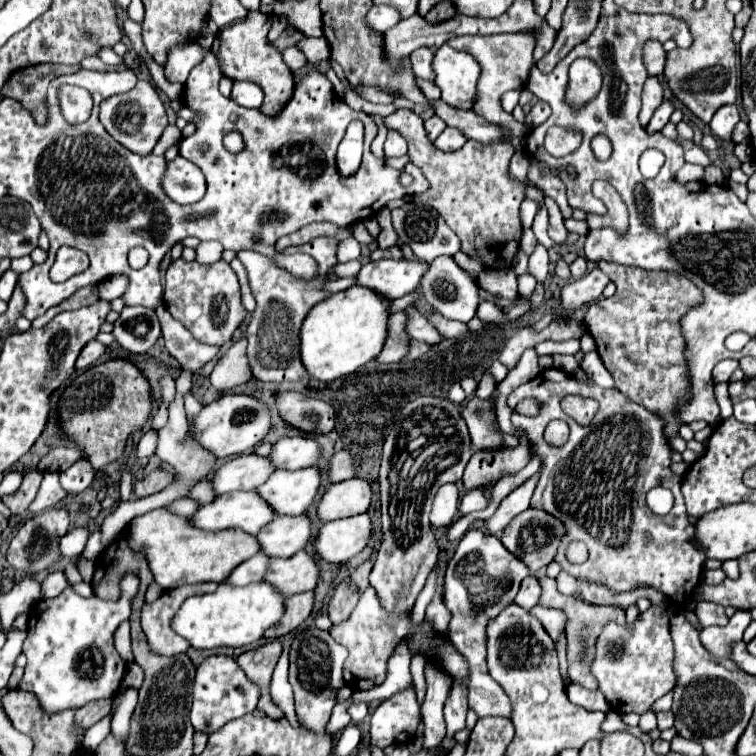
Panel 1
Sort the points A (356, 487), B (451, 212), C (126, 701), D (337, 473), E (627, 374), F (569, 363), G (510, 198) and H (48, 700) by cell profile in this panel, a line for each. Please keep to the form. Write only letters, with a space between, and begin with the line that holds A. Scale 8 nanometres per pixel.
A
B G
C
D
E
F
H

